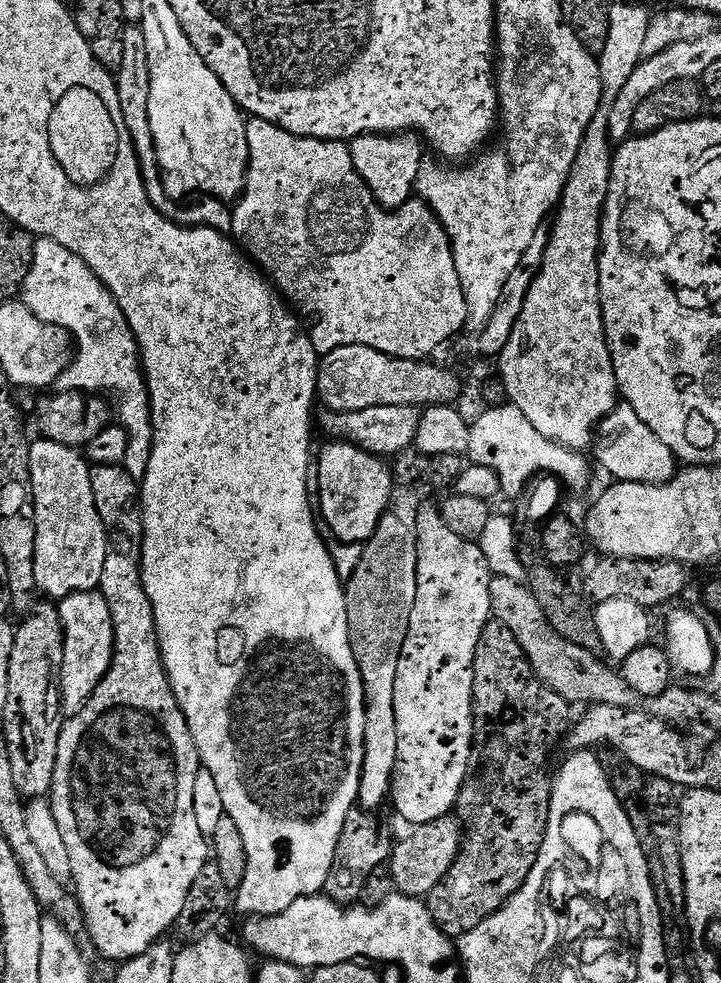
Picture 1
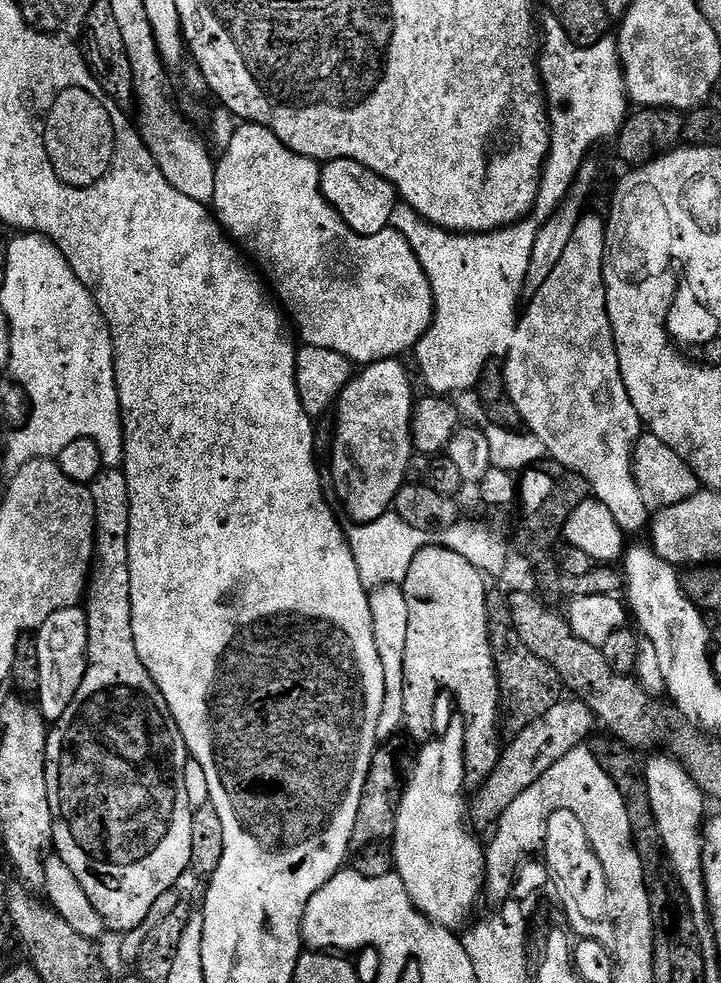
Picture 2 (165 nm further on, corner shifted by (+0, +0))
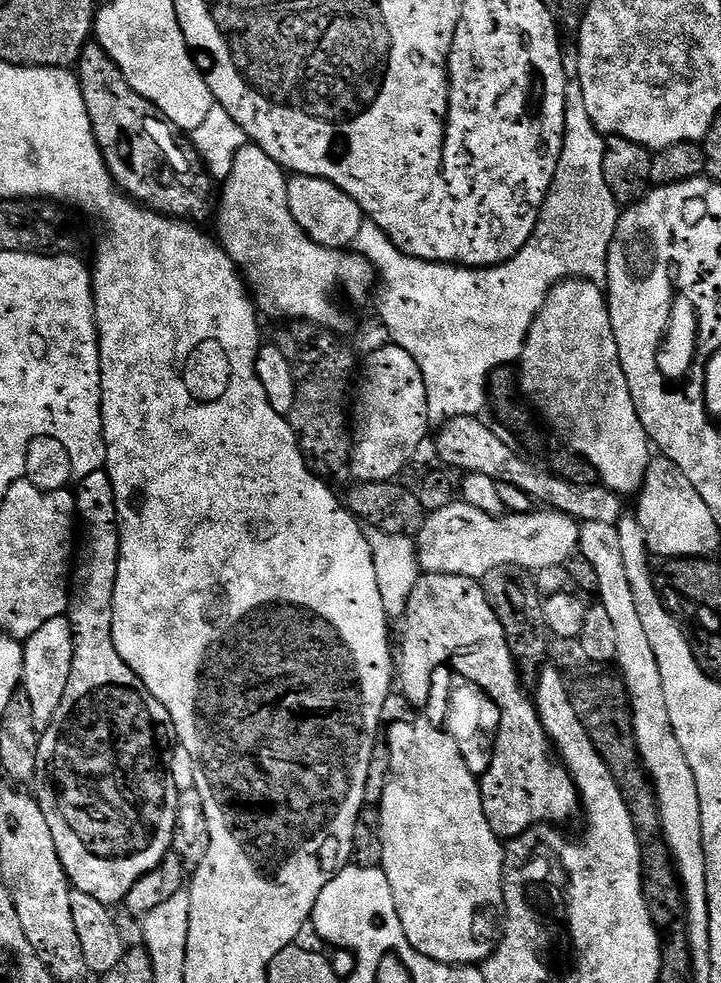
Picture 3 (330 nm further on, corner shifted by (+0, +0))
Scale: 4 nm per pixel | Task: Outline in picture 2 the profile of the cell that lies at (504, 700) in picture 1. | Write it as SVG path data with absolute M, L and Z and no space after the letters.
M492 590L488 594L488 626L492 637L492 656L496 659L496 675L499 677L499 693L506 720L519 730L530 726L534 718L542 718L550 706L554 706L565 695L566 689L558 670L542 658L538 658L518 638L518 630L514 630L514 618L508 605L509 597L503 591Z

